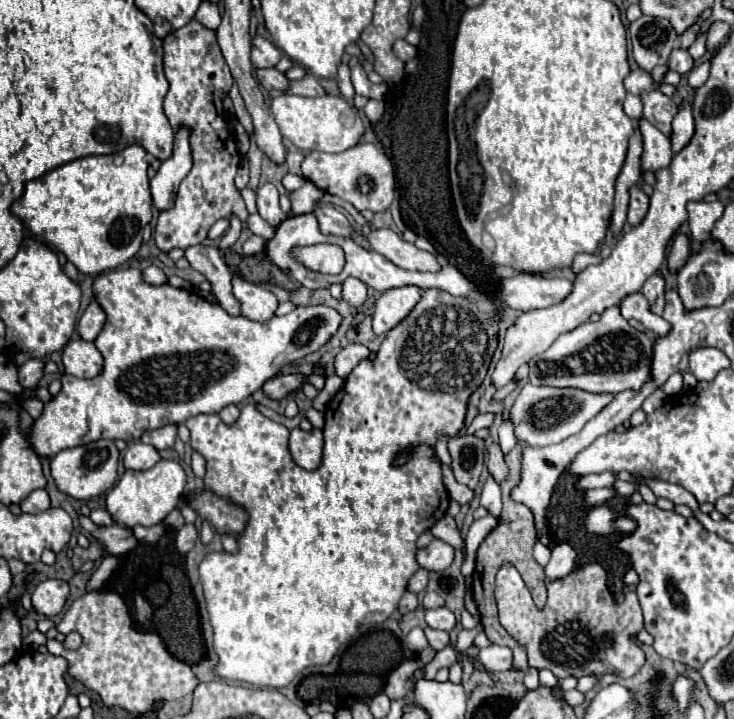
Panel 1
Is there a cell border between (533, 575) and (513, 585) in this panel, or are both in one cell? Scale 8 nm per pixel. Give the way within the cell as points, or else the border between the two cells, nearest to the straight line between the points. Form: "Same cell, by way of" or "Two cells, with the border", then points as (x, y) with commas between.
Two cells, with the border (500, 623), (494, 588), (497, 571), (504, 562), (511, 562), (518, 569), (528, 590), (532, 593), (534, 604), (539, 609), (545, 606), (548, 582)

